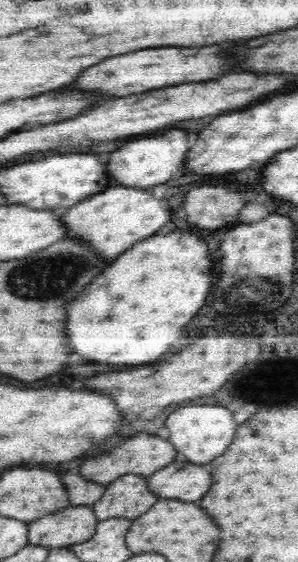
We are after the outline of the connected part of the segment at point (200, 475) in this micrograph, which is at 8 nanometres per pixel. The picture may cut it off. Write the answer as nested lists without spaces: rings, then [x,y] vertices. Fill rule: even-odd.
[[[174,462],[148,478],[150,490],[160,498],[178,498],[182,502],[200,500],[212,486],[210,472],[198,464]]]

